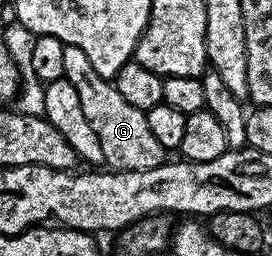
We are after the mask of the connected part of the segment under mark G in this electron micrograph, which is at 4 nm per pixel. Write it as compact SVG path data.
M66 46L63 52L63 72L75 92L79 92L79 104L83 104L87 124L91 124L95 136L99 136L106 167L116 171L147 172L147 168L159 168L167 161L167 151L151 133L145 111L135 108L135 104L127 104L127 100L123 100L123 96L119 96L119 92L113 87L112 81L99 76L91 60L87 60L87 55L79 48Z

